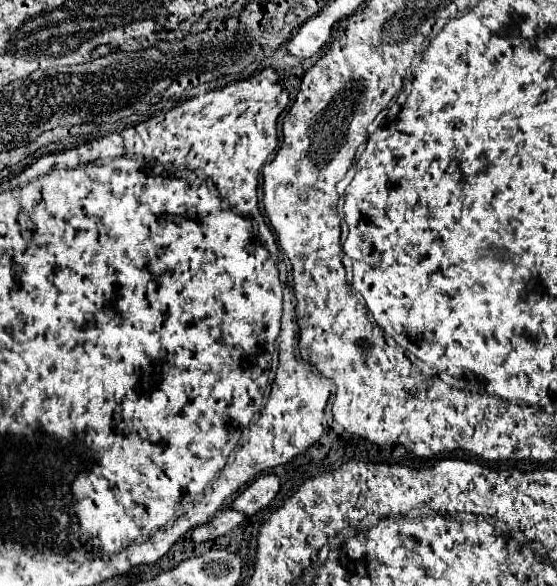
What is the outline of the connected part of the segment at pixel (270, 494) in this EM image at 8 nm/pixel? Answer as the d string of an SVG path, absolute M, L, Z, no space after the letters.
M261 474L259 478L255 478L249 486L245 486L239 492L231 508L243 512L245 516L253 516L255 512L265 508L275 498L275 494L279 492L279 486L281 482L275 474Z

